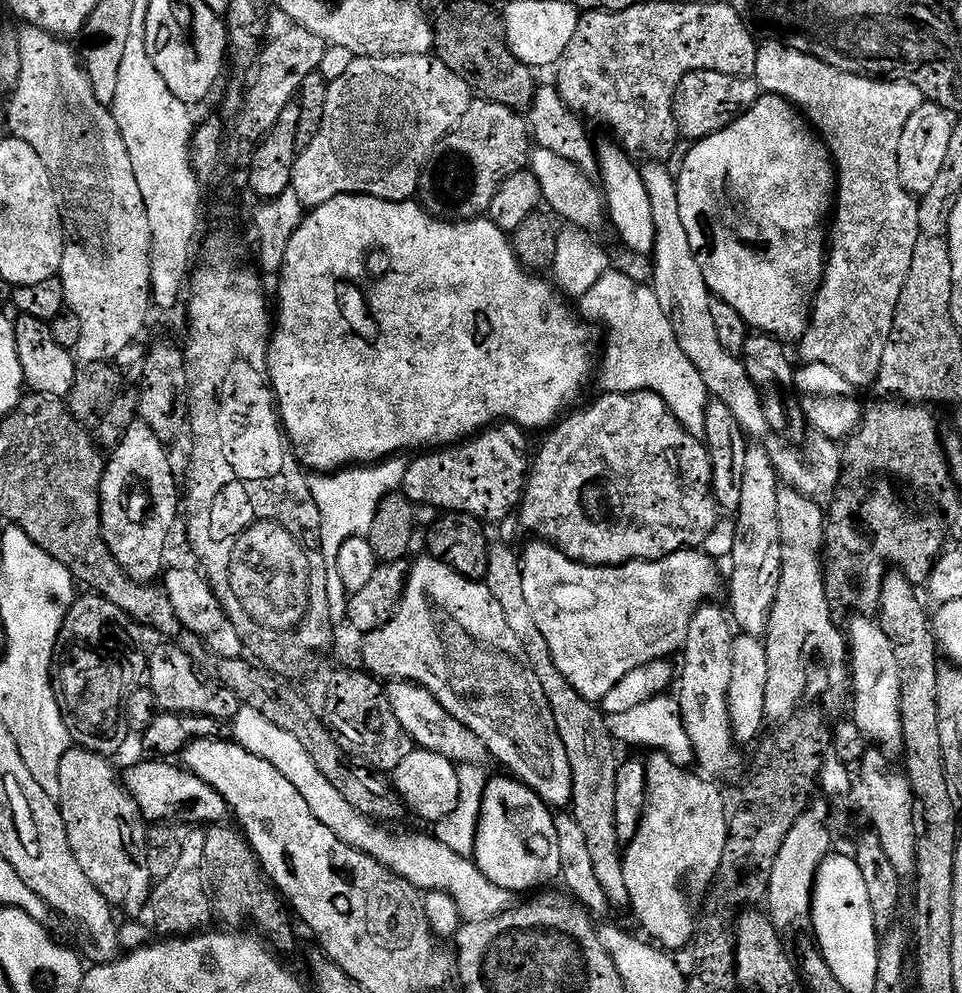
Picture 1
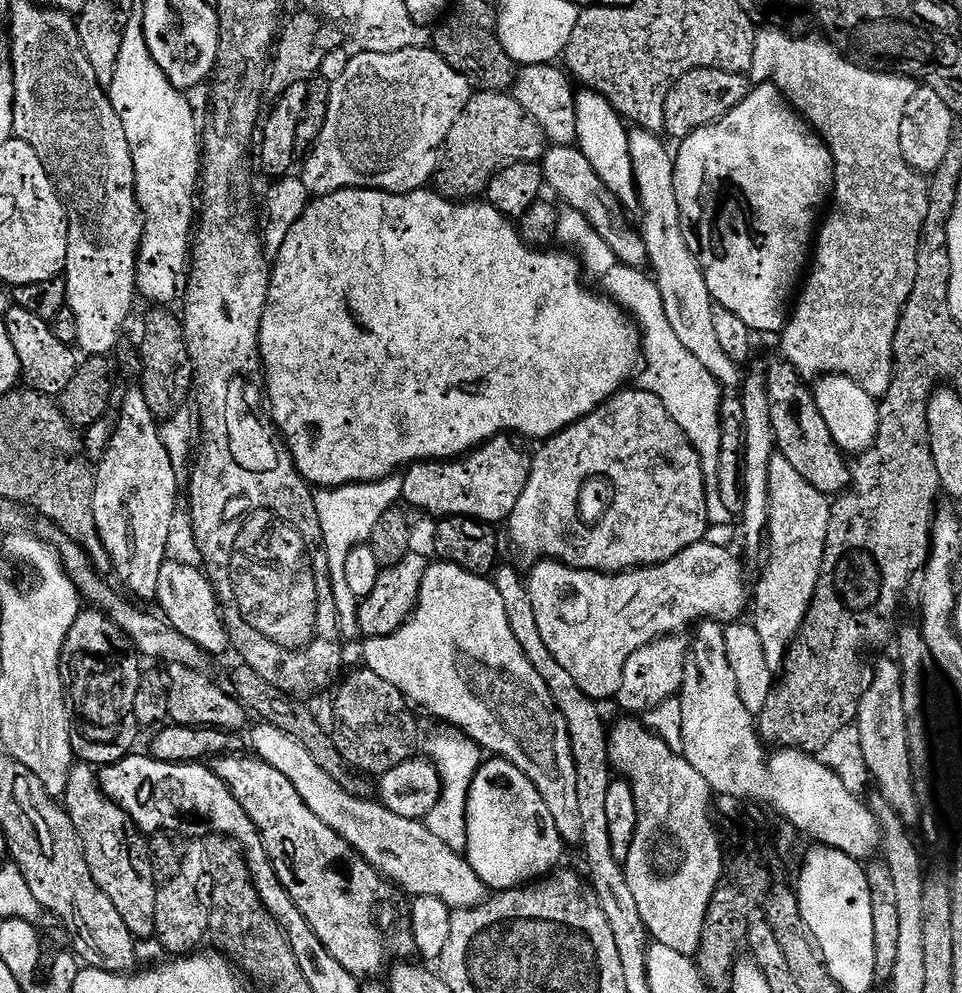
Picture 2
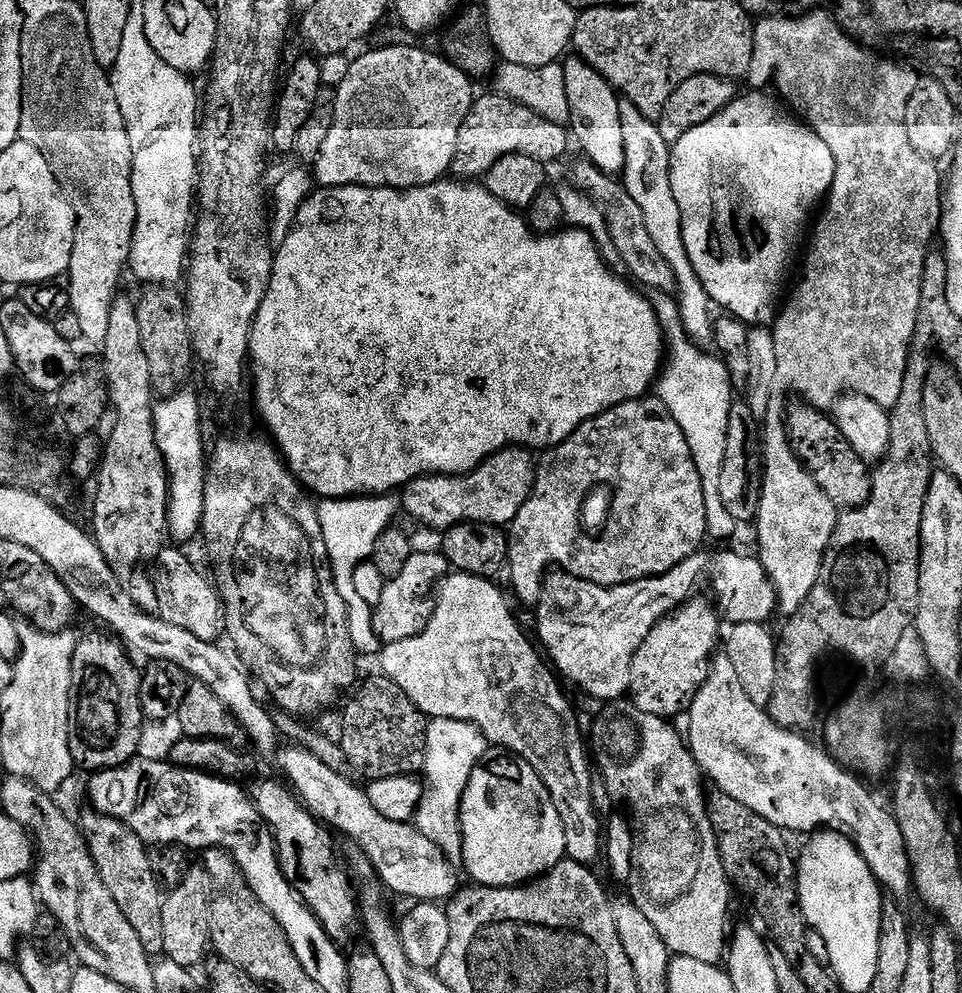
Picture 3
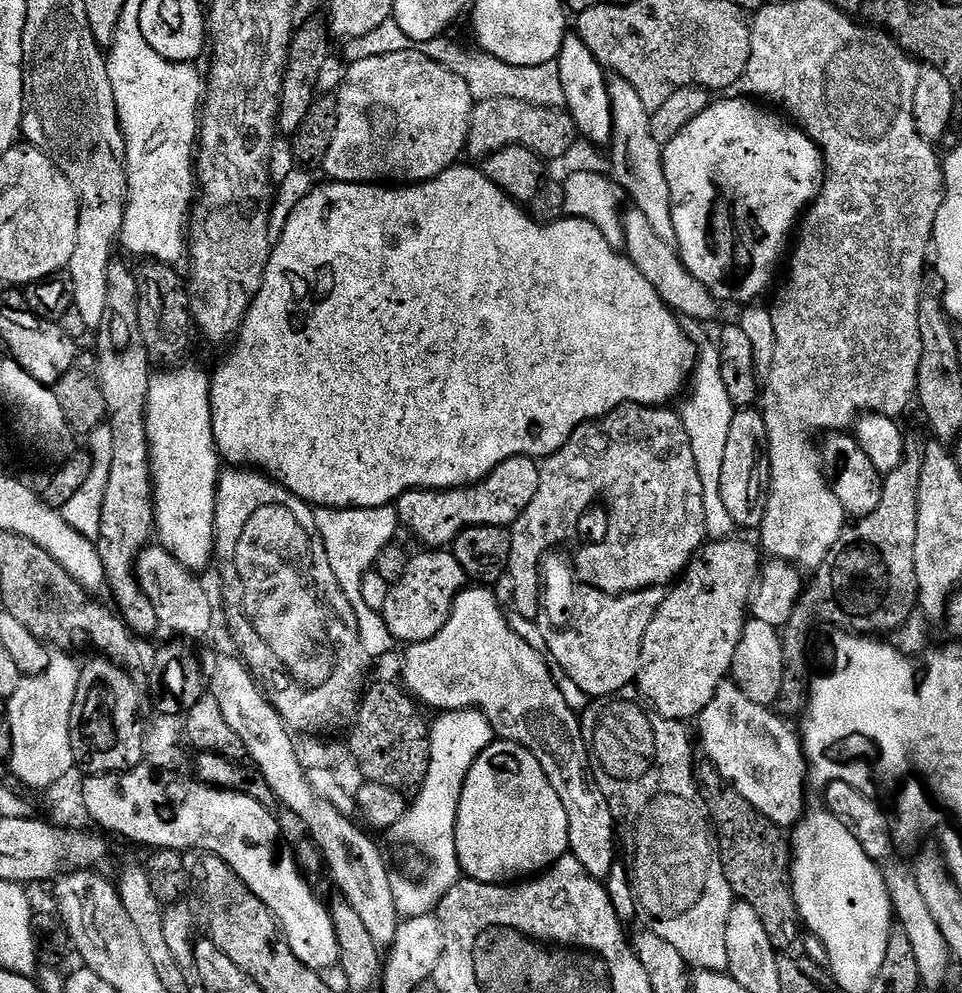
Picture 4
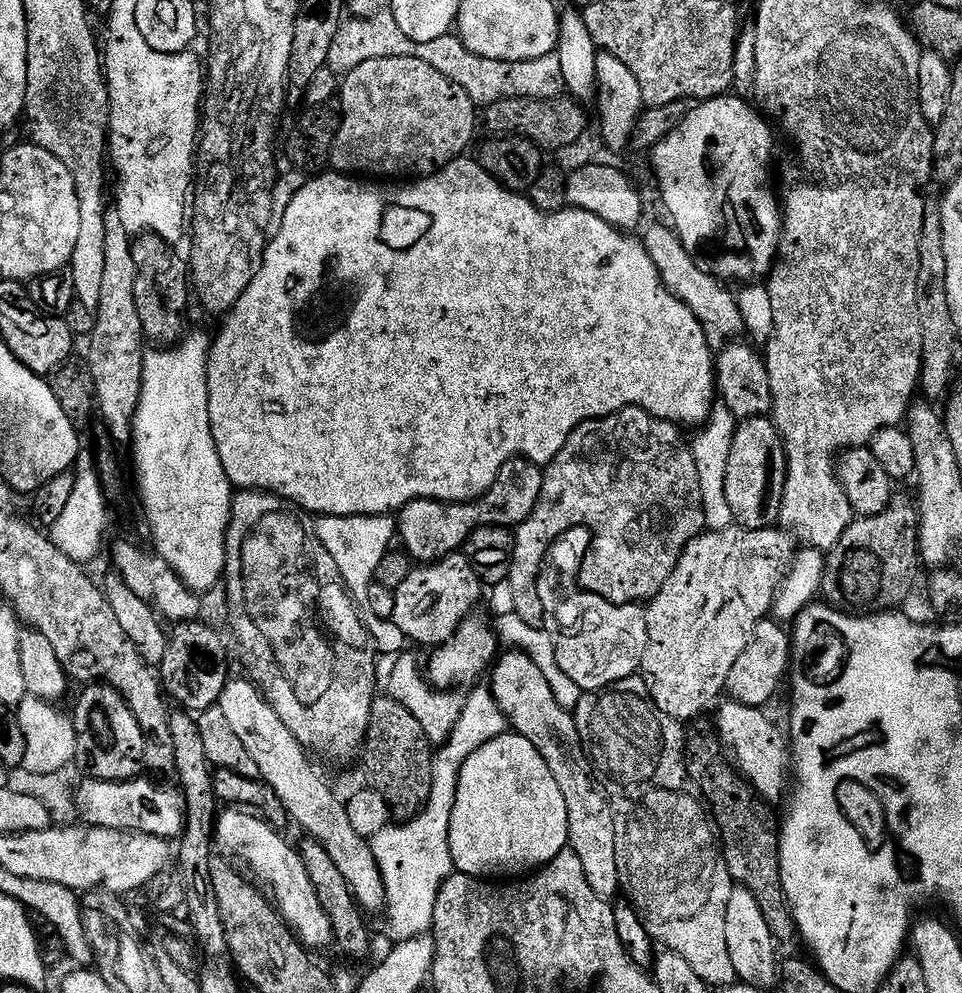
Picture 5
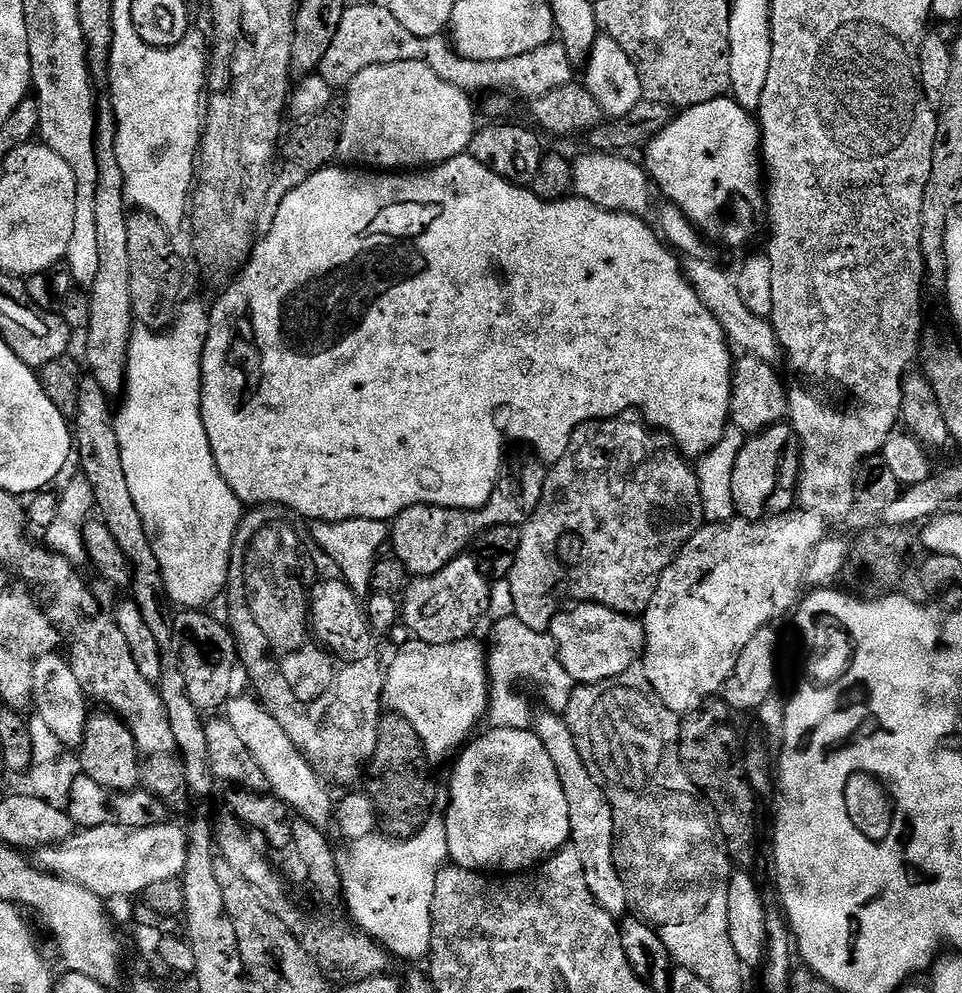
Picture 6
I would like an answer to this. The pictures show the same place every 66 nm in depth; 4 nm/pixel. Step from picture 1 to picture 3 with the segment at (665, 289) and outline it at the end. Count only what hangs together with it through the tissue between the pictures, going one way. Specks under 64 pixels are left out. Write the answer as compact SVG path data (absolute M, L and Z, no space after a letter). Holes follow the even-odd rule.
M621 99L622 114L622 150L624 151L624 171L622 183L624 189L638 202L642 209L642 222L646 222L646 230L654 246L658 246L658 254L666 258L670 270L674 272L676 287L674 296L679 301L682 325L686 334L700 348L708 350L713 347L712 330L714 327L714 305L706 294L698 274L694 274L694 266L690 266L690 254L686 254L686 242L682 238L682 220L678 210L678 202L674 202L674 186L670 186L670 158L672 149L662 138L659 123L646 117L638 106L626 99Z

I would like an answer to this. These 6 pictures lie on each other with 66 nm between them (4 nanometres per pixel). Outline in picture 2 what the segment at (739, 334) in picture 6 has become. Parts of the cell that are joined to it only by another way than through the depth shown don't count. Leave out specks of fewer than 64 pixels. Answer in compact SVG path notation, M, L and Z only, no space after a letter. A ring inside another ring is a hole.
M571 144L549 147L542 157L542 167L545 185L549 189L553 188L564 199L563 203L567 207L578 210L578 214L582 214L586 222L590 222L590 226L598 230L598 238L604 239L606 246L614 250L619 263L643 270L649 267L646 242L640 236L637 225L628 221L629 213L618 202L618 198L614 198L614 194L606 190L606 182L602 182L598 174L594 174L590 158L586 158L579 147Z

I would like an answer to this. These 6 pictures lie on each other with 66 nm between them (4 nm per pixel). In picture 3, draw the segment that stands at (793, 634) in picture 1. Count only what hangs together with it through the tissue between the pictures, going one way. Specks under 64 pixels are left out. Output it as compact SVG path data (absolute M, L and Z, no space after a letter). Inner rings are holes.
M780 394L773 395L762 421L762 479L754 527L760 539L758 559L772 582L780 614L796 613L810 590L814 590L837 519L836 504L822 494L822 486L804 470L788 440L786 400Z

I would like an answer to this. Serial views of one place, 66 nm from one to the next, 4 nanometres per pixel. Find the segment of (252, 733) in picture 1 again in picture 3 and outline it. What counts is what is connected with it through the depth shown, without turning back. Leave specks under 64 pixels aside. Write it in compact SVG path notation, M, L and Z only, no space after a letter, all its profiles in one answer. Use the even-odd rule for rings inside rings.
M299 746L281 747L280 764L284 767L284 772L288 775L287 783L291 785L297 796L306 805L309 812L317 820L323 822L329 829L341 832L344 836L349 836L351 843L364 852L366 858L372 863L375 872L375 879L389 892L397 892L400 896L412 898L411 901L433 901L444 902L451 899L459 889L460 882L451 866L447 861L446 854L442 849L424 834L415 828L411 823L390 822L390 818L382 818L378 810L370 803L367 791L356 784L351 784L347 780L347 775L335 772L326 766L325 762L320 762L314 754Z

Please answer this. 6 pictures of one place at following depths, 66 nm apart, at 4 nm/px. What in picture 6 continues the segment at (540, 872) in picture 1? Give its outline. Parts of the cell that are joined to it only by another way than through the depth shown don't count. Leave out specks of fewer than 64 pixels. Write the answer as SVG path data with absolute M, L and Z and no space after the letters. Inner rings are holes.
M492 728L485 736L479 736L454 760L456 769L452 772L452 785L448 788L448 812L443 813L448 855L451 863L471 872L519 874L529 871L543 864L572 839L570 806L566 806L562 778L558 778L554 758L546 754L546 746L542 746L535 731L528 728Z

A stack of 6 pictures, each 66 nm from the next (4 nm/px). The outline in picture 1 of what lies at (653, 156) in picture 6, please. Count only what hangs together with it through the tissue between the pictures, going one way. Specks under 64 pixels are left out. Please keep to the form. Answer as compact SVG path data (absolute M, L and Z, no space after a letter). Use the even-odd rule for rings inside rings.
M761 94L733 124L726 126L718 134L695 141L692 148L684 156L684 165L676 176L678 186L678 210L682 213L682 222L686 226L686 234L690 238L690 250L698 258L698 266L702 266L702 278L706 278L706 286L713 297L738 310L738 314L749 329L765 336L774 336L785 342L799 341L808 329L808 317L812 315L812 301L816 299L816 291L824 279L826 249L830 243L830 217L834 212L834 197L838 192L838 173L828 151L827 144L814 131L811 123L802 115L795 104L782 96Z

